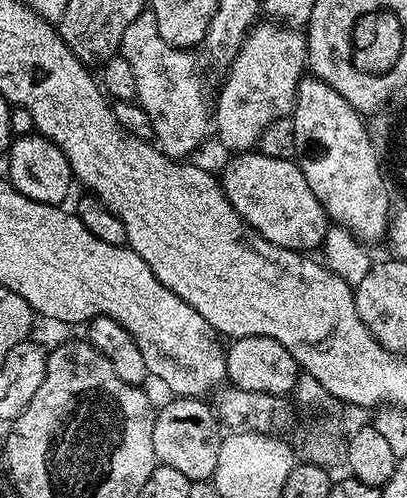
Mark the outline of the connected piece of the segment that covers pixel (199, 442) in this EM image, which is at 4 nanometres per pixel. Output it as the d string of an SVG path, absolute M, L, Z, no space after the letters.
M189 396L171 398L171 401L163 409L160 407L155 414L153 454L159 464L164 464L173 470L179 471L180 474L185 474L185 478L189 478L192 482L199 482L199 480L210 481L217 470L217 458L224 442L224 437L219 436L219 432L221 433L221 421L214 407L206 399Z

